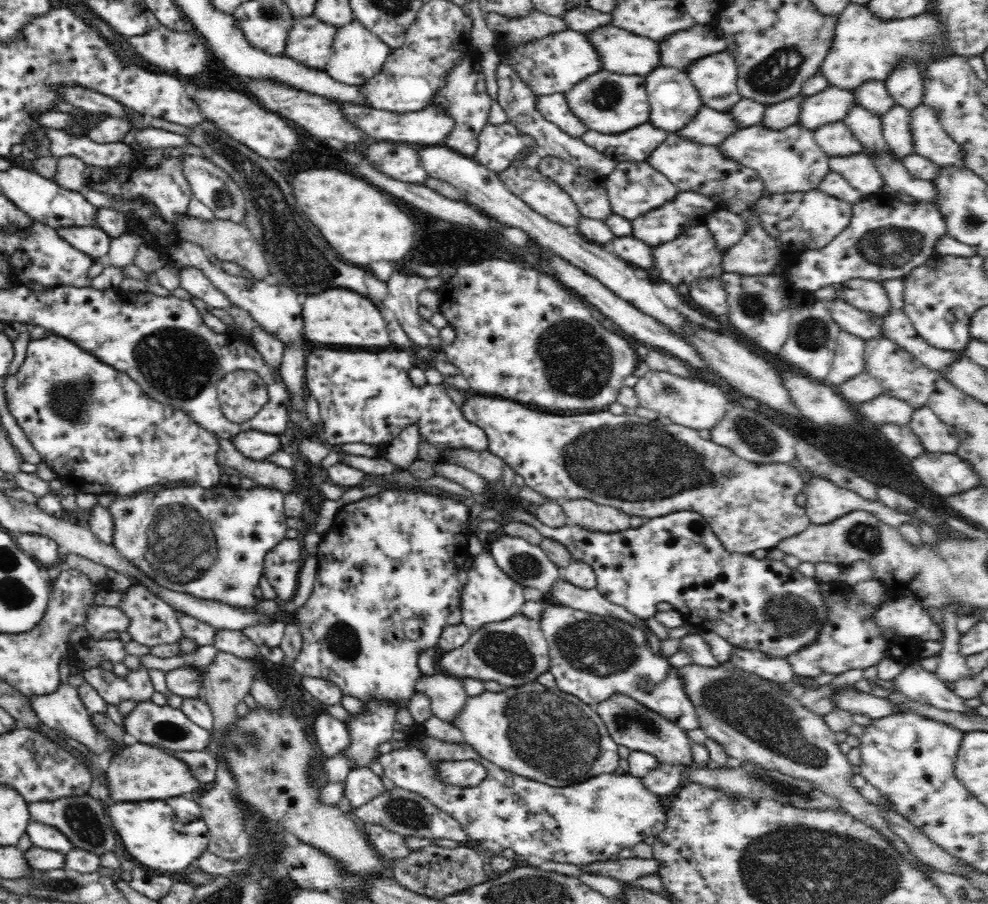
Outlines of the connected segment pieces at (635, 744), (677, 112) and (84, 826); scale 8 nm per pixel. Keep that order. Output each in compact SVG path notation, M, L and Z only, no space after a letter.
M620 691L613 692L606 700L601 700L592 708L604 719L608 732L616 743L628 747L631 751L653 754L662 764L681 765L692 760L691 740L686 735L686 731L660 714L650 711L644 703L630 695Z
M662 65L654 72L650 72L646 76L646 80L648 80L648 98L650 98L650 106L652 106L652 124L656 124L660 128L666 128L672 132L684 130L687 124L696 118L700 108L705 106L698 89L686 72Z
M88 794L59 796L49 801L29 802L29 811L34 822L56 827L74 843L75 848L98 851L100 854L115 848L115 830L104 811L103 802Z

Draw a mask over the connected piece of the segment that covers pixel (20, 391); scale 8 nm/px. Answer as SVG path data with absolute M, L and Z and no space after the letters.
M48 332L44 338L30 339L24 362L20 365L18 373L8 376L4 381L8 408L10 409L10 414L16 419L18 428L23 432L32 449L38 453L40 460L56 472L56 478L60 479L65 486L73 489L76 493L89 492L100 495L107 492L127 495L143 491L148 486L154 484L164 484L178 480L192 480L192 482L197 482L197 485L202 488L208 488L222 482L221 479L225 473L218 461L221 439L218 433L200 425L190 413L170 404L161 403L144 394L140 390L140 386L134 382L134 379L130 378L124 371L100 360L96 355L93 355L66 337Z

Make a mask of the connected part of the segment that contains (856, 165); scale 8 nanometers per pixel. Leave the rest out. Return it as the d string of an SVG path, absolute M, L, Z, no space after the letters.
M865 153L842 158L831 157L831 166L833 172L840 174L866 197L882 194L888 186L877 162Z

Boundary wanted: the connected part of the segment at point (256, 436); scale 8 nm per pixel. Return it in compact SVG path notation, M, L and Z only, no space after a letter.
M250 429L233 436L232 441L247 457L262 461L283 450L286 440L270 432Z

